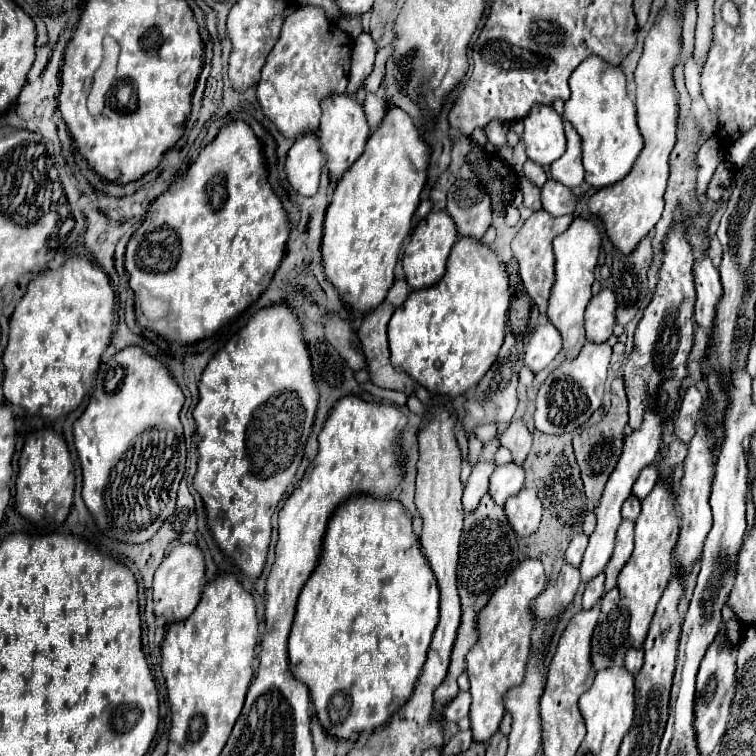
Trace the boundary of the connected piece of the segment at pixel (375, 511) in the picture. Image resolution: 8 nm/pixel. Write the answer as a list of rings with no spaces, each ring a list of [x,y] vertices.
[[[353,497],[353,499],[345,501],[329,521],[319,565],[313,571],[313,575],[307,579],[307,583],[305,583],[301,595],[299,595],[297,613],[295,613],[295,619],[293,619],[293,627],[291,627],[291,633],[289,633],[289,647],[287,647],[289,649],[289,671],[297,681],[301,681],[309,687],[311,701],[315,705],[319,723],[331,737],[347,741],[347,739],[353,739],[361,733],[371,733],[377,727],[381,727],[383,723],[387,723],[387,719],[399,707],[403,707],[403,703],[407,703],[407,699],[411,697],[411,691],[417,683],[417,677],[421,673],[421,667],[425,663],[429,641],[431,641],[433,629],[437,627],[437,617],[439,617],[437,579],[435,579],[427,559],[421,553],[421,547],[419,547],[417,537],[415,537],[413,527],[411,527],[411,517],[405,513],[401,503],[391,501],[391,499],[375,499],[375,497],[363,497],[363,499]]]

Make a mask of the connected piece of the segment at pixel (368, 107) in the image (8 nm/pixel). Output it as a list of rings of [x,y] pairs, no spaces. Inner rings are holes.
[[[367,93],[367,99],[365,99],[365,115],[367,115],[369,131],[377,129],[379,123],[383,123],[383,115],[385,115],[383,99],[377,97],[377,95],[373,95],[373,93]]]

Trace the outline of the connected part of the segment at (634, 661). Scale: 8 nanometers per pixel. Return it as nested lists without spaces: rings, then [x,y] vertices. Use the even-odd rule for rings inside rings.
[[[631,647],[631,649],[627,651],[627,655],[625,655],[625,667],[627,667],[633,675],[637,675],[639,669],[641,669],[641,665],[643,665],[643,649]]]

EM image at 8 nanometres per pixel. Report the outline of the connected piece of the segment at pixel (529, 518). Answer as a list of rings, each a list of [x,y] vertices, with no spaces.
[[[521,489],[505,501],[505,513],[519,537],[529,537],[537,531],[541,521],[541,501],[533,489]]]

